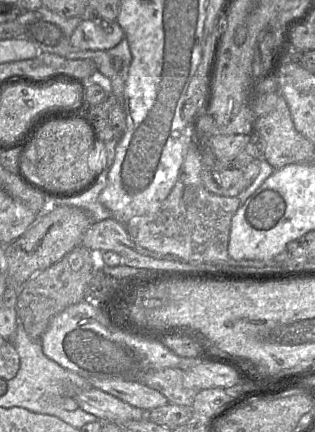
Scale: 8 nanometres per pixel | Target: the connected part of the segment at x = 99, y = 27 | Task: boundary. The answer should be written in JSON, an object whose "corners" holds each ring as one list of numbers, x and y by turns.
{"corners":[[92,17,82,18,70,38,71,44,76,48,107,51,125,38,125,32,117,22,96,21]]}

